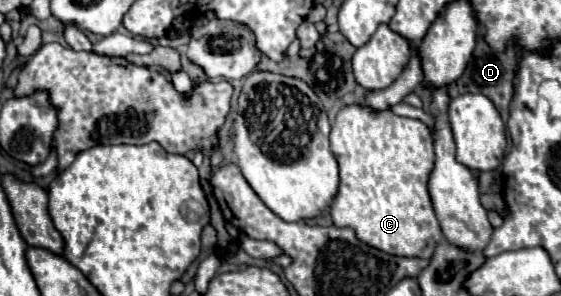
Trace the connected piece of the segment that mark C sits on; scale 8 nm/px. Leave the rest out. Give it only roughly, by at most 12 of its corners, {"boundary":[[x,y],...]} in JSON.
{"boundary":[[351,104],[331,126],[333,224],[431,258],[431,130]]}

